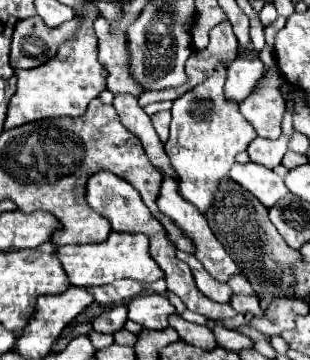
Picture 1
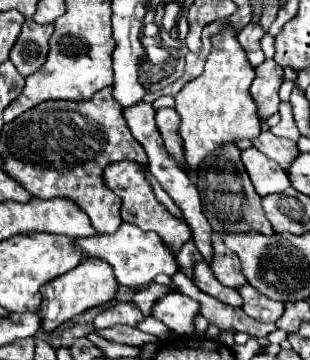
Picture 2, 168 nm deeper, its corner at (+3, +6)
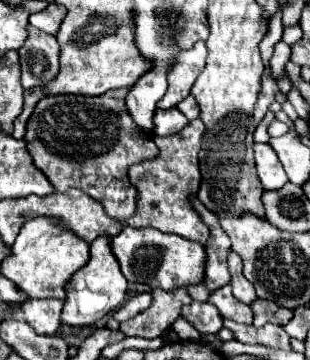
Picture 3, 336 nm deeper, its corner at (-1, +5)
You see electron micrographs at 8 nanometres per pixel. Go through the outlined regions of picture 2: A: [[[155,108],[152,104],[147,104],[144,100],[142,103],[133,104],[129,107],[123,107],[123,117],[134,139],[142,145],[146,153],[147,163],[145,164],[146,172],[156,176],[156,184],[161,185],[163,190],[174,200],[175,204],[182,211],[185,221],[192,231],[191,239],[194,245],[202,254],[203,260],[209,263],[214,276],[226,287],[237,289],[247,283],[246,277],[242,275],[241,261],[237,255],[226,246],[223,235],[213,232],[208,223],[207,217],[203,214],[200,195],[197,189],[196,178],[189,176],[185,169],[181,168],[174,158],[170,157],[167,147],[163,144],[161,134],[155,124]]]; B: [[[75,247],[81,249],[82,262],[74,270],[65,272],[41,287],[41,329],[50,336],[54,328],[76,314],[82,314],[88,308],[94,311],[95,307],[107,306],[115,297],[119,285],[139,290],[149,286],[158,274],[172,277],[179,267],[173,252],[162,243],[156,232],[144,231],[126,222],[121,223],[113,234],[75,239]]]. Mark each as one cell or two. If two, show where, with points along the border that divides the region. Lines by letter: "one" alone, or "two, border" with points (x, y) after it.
A: two, border (213, 232), (210, 235), (212, 255), (208, 260), (209, 262)
B: two, border (83, 257), (104, 260), (111, 268), (119, 284)

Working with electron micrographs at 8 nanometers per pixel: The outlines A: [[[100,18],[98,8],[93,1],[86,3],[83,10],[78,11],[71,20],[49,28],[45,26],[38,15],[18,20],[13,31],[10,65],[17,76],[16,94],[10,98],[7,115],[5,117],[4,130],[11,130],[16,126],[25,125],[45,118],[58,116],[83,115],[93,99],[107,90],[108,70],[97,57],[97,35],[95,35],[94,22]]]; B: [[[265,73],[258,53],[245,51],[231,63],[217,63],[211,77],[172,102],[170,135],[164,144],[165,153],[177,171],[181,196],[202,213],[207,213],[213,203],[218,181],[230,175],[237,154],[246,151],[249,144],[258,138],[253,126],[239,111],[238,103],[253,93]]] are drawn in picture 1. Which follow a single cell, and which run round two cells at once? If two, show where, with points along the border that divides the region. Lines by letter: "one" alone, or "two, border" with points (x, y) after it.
A: two, border (75, 16), (77, 27), (72, 36), (57, 48), (54, 56), (40, 65), (14, 70)
B: two, border (227, 64), (227, 75), (223, 87), (224, 93), (237, 103)

